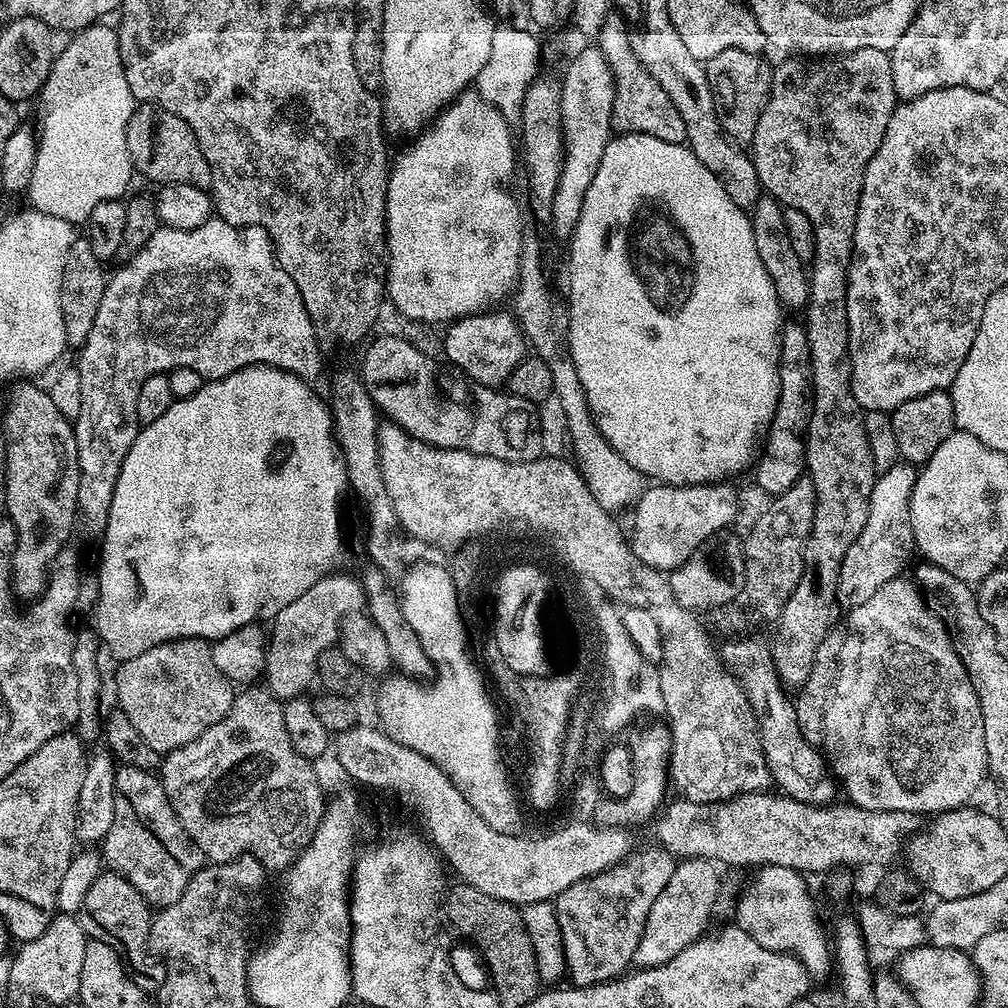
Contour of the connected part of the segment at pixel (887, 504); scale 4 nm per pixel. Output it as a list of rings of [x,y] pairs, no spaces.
[[[898,462],[890,466],[890,470],[877,475],[874,494],[870,494],[870,514],[866,517],[866,526],[841,562],[836,592],[841,609],[851,610],[870,602],[877,590],[882,590],[886,582],[897,579],[903,573],[900,571],[908,563],[913,563],[916,543],[912,533],[910,506],[917,473],[913,465]]]

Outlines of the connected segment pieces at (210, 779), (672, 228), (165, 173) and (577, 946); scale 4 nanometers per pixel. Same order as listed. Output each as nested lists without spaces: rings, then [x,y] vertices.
[[[248,686],[235,693],[230,710],[214,726],[198,734],[194,742],[186,742],[186,746],[167,753],[158,775],[184,833],[211,863],[225,864],[239,856],[253,856],[264,863],[265,869],[284,870],[312,841],[326,811],[324,792],[312,768],[313,761],[298,754],[290,734],[286,734],[284,704],[267,687]]]
[[[625,132],[613,135],[608,141],[606,150],[602,153],[602,162],[598,162],[598,171],[594,174],[594,182],[590,182],[590,190],[586,190],[584,201],[582,202],[582,214],[578,218],[576,228],[570,237],[572,245],[568,248],[568,308],[566,304],[566,351],[572,357],[572,365],[578,370],[578,378],[582,378],[582,390],[586,390],[586,402],[592,411],[594,422],[598,426],[600,433],[634,466],[639,472],[644,473],[649,481],[662,484],[676,484],[679,488],[690,486],[691,484],[719,484],[727,481],[728,476],[736,476],[744,467],[751,465],[757,459],[758,449],[762,444],[762,437],[767,433],[768,427],[772,424],[774,410],[778,406],[780,397],[780,338],[782,327],[780,328],[780,312],[782,305],[778,294],[774,290],[774,282],[770,280],[770,274],[766,274],[766,266],[762,266],[762,258],[758,258],[758,246],[754,246],[754,230],[749,213],[743,208],[739,208],[732,201],[730,194],[721,191],[722,182],[710,174],[702,166],[702,162],[696,160],[693,152],[682,150],[679,144],[664,144],[662,138],[651,136],[650,134],[634,134]]]
[[[154,110],[148,120],[152,123],[152,133],[144,140],[143,111],[133,112],[128,123],[128,153],[131,154],[135,167],[156,186],[165,184],[185,184],[198,186],[205,190],[212,187],[212,171],[198,146],[198,138],[190,130],[186,122],[172,112]]]
[[[653,846],[649,852],[636,850],[623,864],[616,864],[582,882],[574,882],[574,886],[562,890],[562,894],[556,897],[554,903],[560,919],[568,967],[566,976],[575,987],[589,988],[595,984],[615,980],[633,967],[634,950],[638,950],[638,942],[642,942],[642,930],[646,930],[650,906],[654,906],[654,901],[657,900],[658,894],[662,894],[666,882],[670,882],[670,876],[674,874],[677,863],[677,857],[659,846]]]

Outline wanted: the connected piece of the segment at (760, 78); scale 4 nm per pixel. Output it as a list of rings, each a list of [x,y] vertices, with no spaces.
[[[737,48],[722,50],[722,54],[714,54],[714,58],[706,62],[708,81],[722,117],[722,127],[728,137],[741,146],[751,145],[758,118],[762,118],[762,110],[772,89],[773,65],[767,64],[758,53],[756,50],[747,52]]]

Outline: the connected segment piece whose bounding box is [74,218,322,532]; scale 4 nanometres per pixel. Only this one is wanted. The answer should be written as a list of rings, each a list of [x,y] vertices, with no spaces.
[[[210,218],[194,230],[174,230],[161,226],[154,234],[154,238],[150,238],[150,242],[142,246],[142,250],[127,257],[123,263],[124,265],[116,273],[112,272],[107,277],[105,293],[102,294],[102,302],[99,303],[94,326],[91,326],[84,344],[78,348],[78,353],[80,353],[78,367],[82,378],[82,410],[78,410],[78,418],[74,422],[78,442],[78,466],[80,467],[76,506],[82,517],[82,524],[96,532],[103,531],[106,526],[110,514],[110,502],[114,498],[114,486],[118,482],[122,462],[126,462],[126,454],[130,454],[130,446],[138,431],[136,418],[138,390],[142,390],[142,382],[146,382],[146,378],[167,374],[174,368],[189,368],[204,377],[205,381],[221,380],[224,376],[251,364],[267,364],[269,368],[283,368],[285,372],[292,372],[301,378],[313,378],[312,376],[320,372],[320,355],[322,355],[320,341],[316,338],[312,319],[302,302],[302,294],[298,286],[294,286],[294,278],[290,278],[290,274],[286,274],[286,270],[282,270],[282,266],[277,262],[276,251],[272,249],[272,239],[266,234],[266,230],[237,226],[219,218]]]

